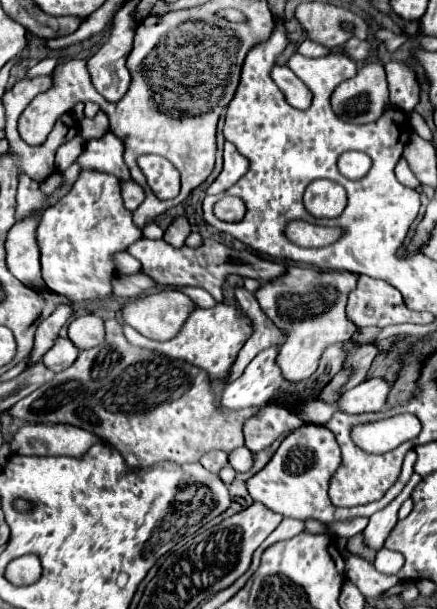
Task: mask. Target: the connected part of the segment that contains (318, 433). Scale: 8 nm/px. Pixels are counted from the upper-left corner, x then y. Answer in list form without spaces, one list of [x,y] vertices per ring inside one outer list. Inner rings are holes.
[[[303,424],[281,442],[281,446],[273,454],[271,462],[261,472],[257,472],[255,476],[251,476],[247,480],[247,488],[249,488],[249,494],[257,502],[265,504],[269,510],[279,512],[281,516],[297,518],[297,520],[315,518],[319,522],[333,522],[333,520],[345,520],[345,518],[355,518],[355,516],[371,516],[373,512],[385,508],[405,488],[405,484],[409,482],[409,478],[413,474],[415,460],[417,460],[415,450],[409,450],[403,460],[403,470],[399,474],[399,480],[387,490],[387,494],[381,500],[365,504],[365,506],[337,508],[331,504],[327,490],[329,490],[329,478],[335,474],[335,470],[339,468],[339,462],[341,462],[339,444],[337,444],[333,432],[329,432],[329,428]]]

